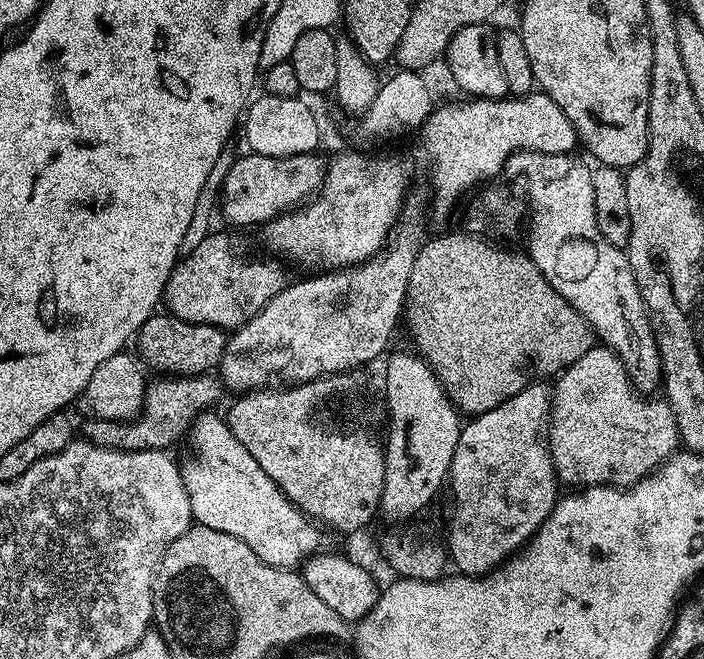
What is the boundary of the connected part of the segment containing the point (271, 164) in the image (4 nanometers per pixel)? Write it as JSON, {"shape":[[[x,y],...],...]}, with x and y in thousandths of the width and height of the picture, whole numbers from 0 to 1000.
{"shape":[[[449,234],[412,238],[348,235],[334,238],[311,294],[311,320],[335,346],[352,346],[357,340],[374,343],[391,328],[413,322],[442,303],[460,276],[463,249]]]}

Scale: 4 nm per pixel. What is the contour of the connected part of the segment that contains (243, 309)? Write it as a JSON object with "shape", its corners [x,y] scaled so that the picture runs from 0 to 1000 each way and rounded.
{"shape":[[[301,349],[287,367],[267,387],[257,387],[250,407],[233,436],[232,466],[243,478],[277,492],[297,492],[305,498],[334,501],[342,498],[361,476],[366,476],[384,458],[384,452],[401,442],[411,429],[412,420],[403,414],[405,402],[396,393],[362,395],[358,388],[345,388],[341,376],[318,352]]]}

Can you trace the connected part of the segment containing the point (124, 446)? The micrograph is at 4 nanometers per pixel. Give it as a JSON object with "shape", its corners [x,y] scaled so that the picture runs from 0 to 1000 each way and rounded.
{"shape":[[[243,568],[229,569],[222,578],[212,581],[205,590],[205,616],[202,630],[197,634],[185,637],[139,637],[125,634],[119,643],[118,666],[126,668],[131,674],[138,674],[156,683],[173,683],[175,686],[195,686],[196,683],[224,683],[226,686],[243,681],[243,674],[250,674],[256,668],[256,660],[266,657],[273,645],[273,639],[286,625],[294,625],[313,607],[313,599],[321,595],[320,584],[314,581],[305,569],[286,568],[281,571],[246,571]]]}

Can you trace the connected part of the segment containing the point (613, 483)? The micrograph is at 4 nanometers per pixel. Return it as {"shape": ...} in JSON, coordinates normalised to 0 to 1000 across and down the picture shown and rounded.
{"shape":[[[848,525],[832,531],[821,549],[794,566],[790,580],[784,589],[784,628],[776,672],[784,684],[790,727],[797,736],[844,741],[848,734],[862,734],[866,741],[893,741],[945,704],[967,678],[960,630],[947,605],[919,607],[908,601],[905,584],[892,569],[889,555],[868,528]]]}

